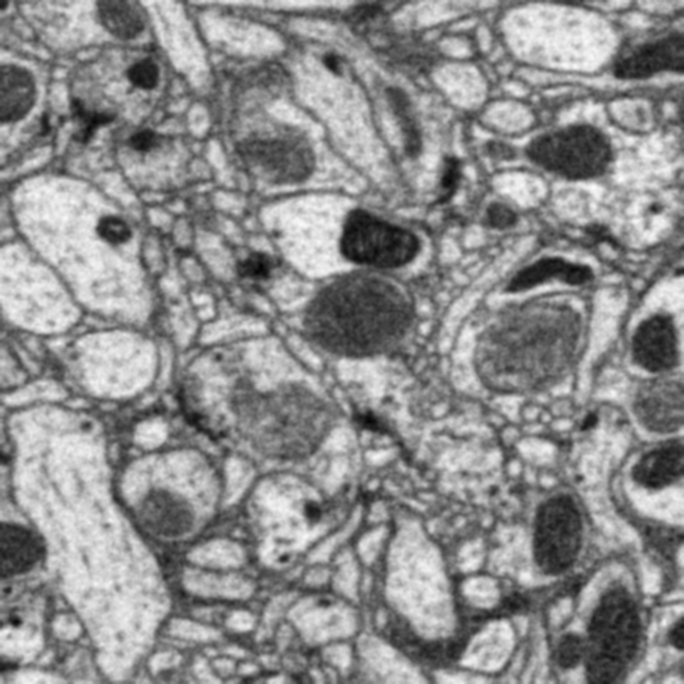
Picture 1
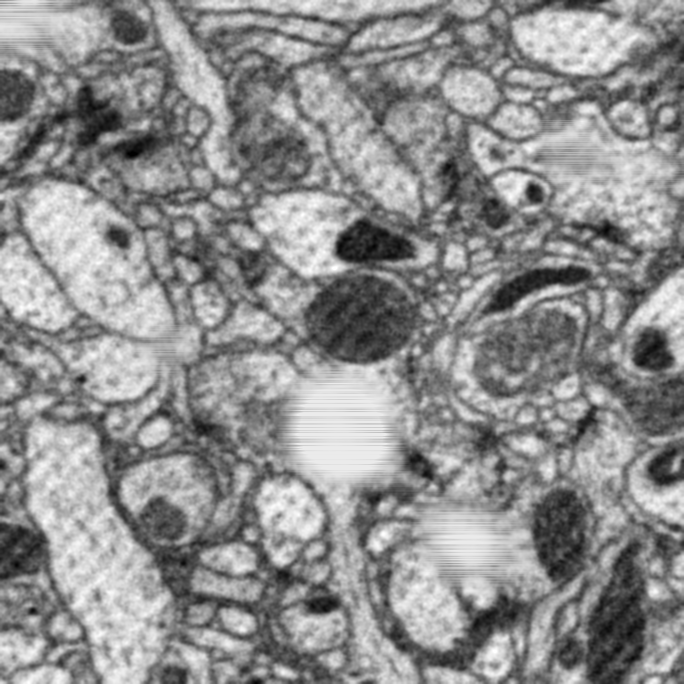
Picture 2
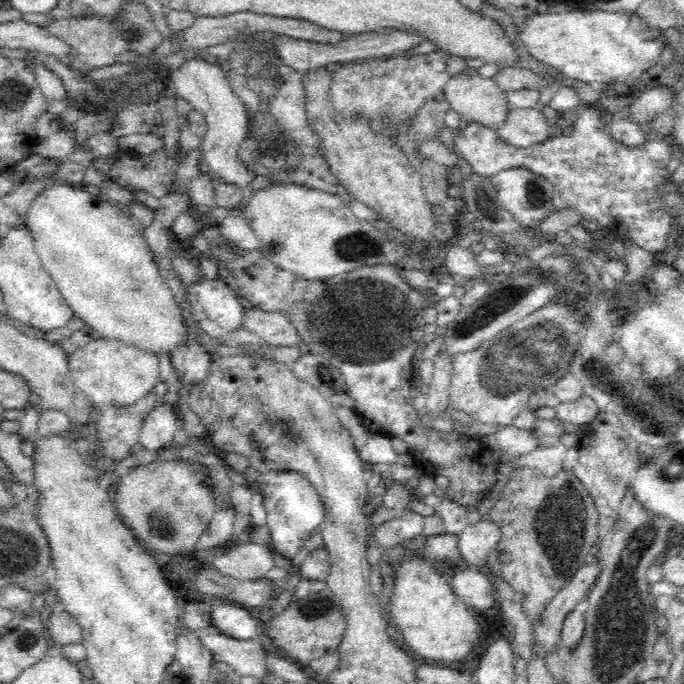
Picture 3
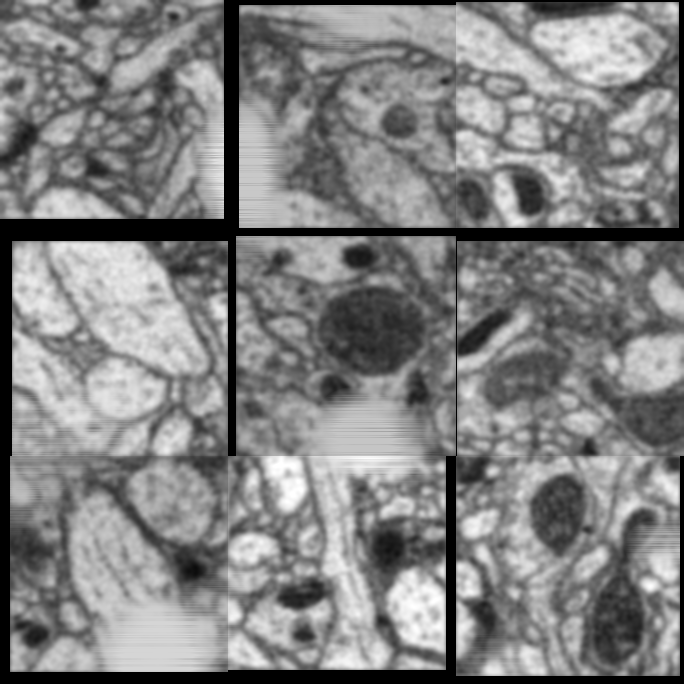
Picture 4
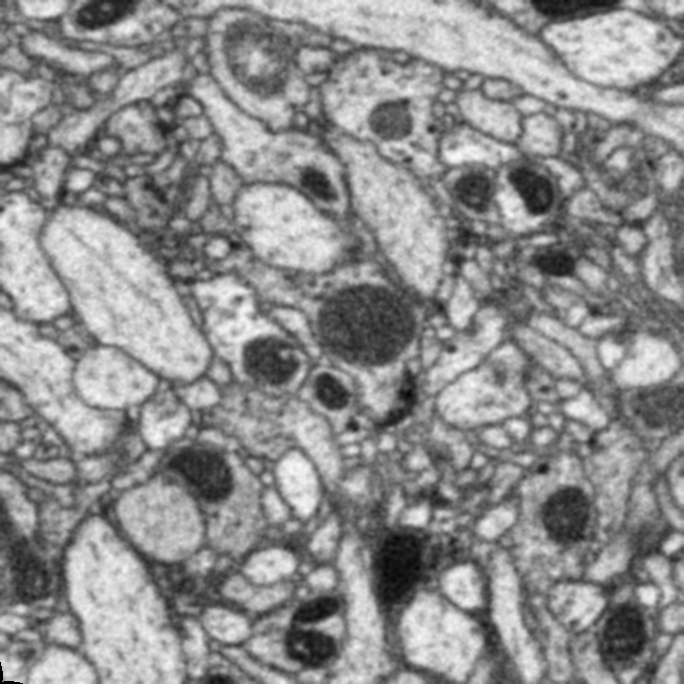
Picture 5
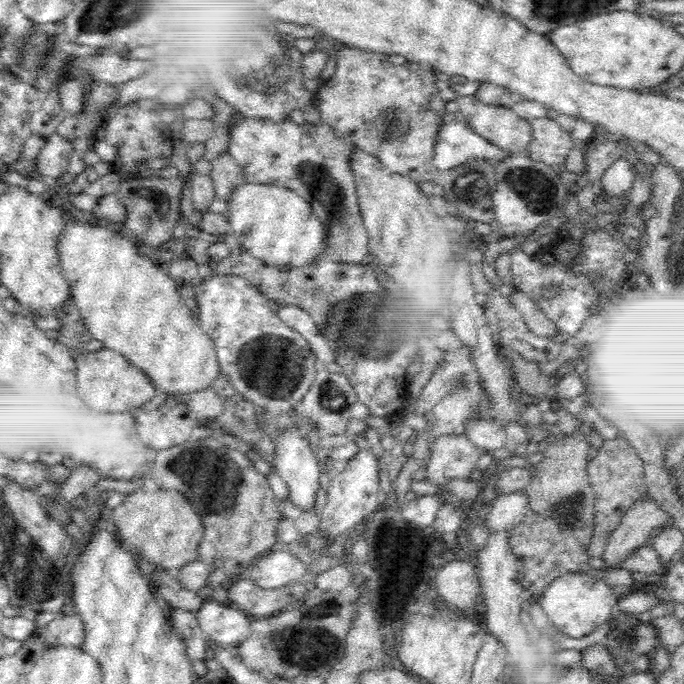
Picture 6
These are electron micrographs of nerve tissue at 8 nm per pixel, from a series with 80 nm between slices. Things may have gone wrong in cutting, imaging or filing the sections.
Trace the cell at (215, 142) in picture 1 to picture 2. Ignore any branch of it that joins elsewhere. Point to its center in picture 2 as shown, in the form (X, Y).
(189, 64)

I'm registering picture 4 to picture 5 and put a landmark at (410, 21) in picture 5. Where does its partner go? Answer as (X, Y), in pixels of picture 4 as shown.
(421, 25)

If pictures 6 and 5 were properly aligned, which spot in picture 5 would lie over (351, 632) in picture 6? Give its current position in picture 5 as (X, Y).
(351, 632)

